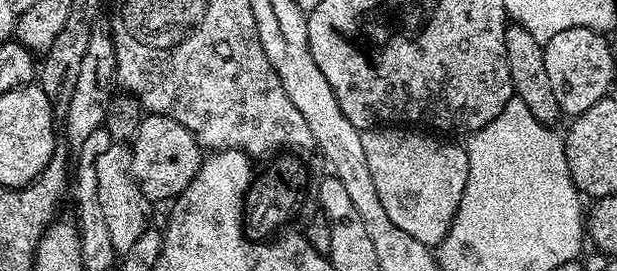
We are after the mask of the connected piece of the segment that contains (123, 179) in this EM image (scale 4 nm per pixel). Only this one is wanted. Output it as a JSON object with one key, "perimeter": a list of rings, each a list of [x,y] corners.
{"perimeter":[[[113,142],[95,164],[98,175],[98,200],[106,216],[106,225],[110,232],[110,244],[114,244],[117,255],[130,252],[130,247],[150,228],[148,217],[154,210],[154,203],[138,188],[132,175],[132,148],[123,142]]]}

